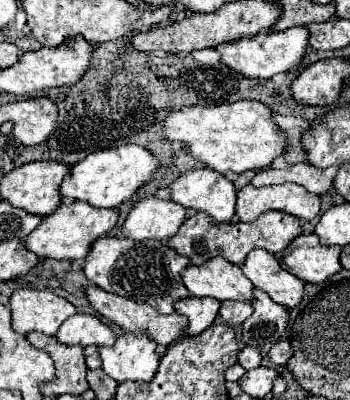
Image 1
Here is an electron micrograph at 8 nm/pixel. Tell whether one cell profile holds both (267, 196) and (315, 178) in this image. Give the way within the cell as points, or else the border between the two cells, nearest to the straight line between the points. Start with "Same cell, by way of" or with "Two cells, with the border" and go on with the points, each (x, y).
Two cells, with the border (250, 184), (254, 185), (255, 187), (261, 188), (291, 182), (296, 183), (297, 185), (304, 187), (307, 191), (310, 191), (311, 193), (320, 196)

